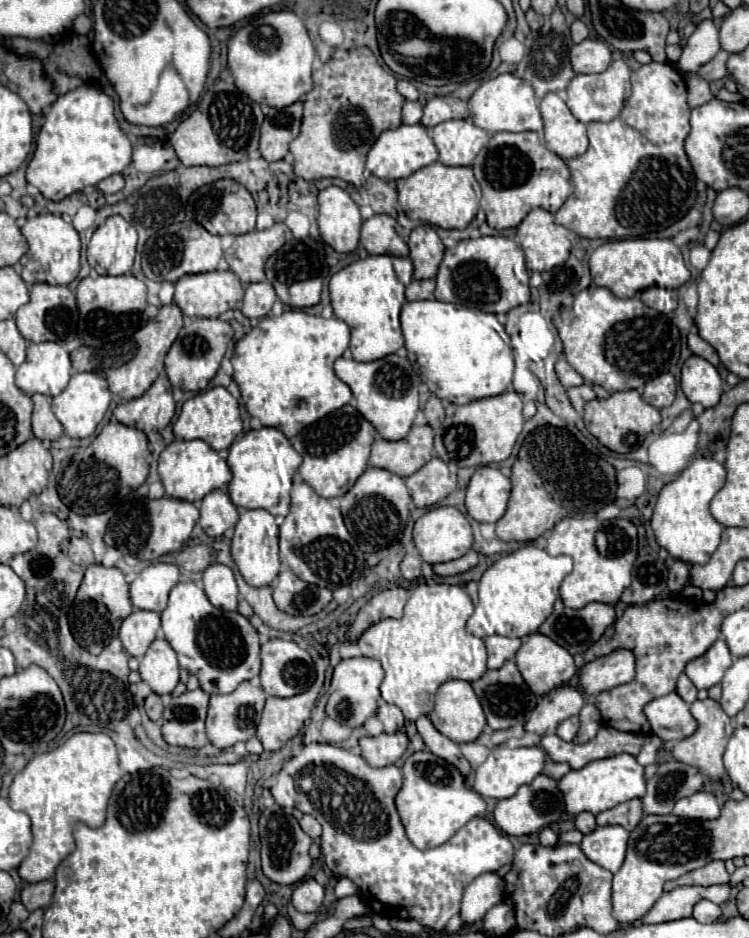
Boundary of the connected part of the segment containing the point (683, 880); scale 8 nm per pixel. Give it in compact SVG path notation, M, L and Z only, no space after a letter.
M713 860L711 864L705 864L699 870L687 872L677 880L671 880L665 884L665 890L673 890L679 886L711 886L711 884L727 884L729 874L725 870L725 864L721 860Z

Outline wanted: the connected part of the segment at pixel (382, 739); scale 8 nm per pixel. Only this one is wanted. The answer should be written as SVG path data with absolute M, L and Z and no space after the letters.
M405 732L381 734L377 738L361 738L361 756L375 768L395 764L407 750L409 738Z

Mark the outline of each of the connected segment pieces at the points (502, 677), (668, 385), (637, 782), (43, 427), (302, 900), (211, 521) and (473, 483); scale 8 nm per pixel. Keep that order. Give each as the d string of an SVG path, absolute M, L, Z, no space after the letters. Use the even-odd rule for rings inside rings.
M507 660L503 664L503 668L499 668L499 670L487 670L471 686L473 686L475 694L479 696L481 706L485 710L485 716L487 716L487 724L493 730L505 730L505 728L511 728L511 726L523 722L523 718L535 708L535 696L529 690L529 686L525 684L525 680L519 674L513 660Z
M665 372L661 376L657 376L655 380L649 380L645 384L645 392L643 392L643 398L655 406L655 408L665 408L665 406L671 406L673 400L675 400L675 390L677 390L677 382L675 378Z
M621 752L619 756L607 756L607 760L593 760L581 770L571 770L559 780L559 788L565 796L565 808L569 814L577 816L579 812L599 814L631 798L643 798L647 792L645 768L637 762L635 756Z
M35 394L33 404L33 434L39 440L57 440L63 434L63 426L51 412L51 398Z
M313 878L303 880L301 884L297 884L291 902L299 912L319 912L323 902L323 886L317 884Z
M213 490L201 500L199 524L207 536L219 538L227 528L233 528L239 520L237 506L229 500L223 490Z
M491 462L473 470L475 474L469 480L465 496L467 512L477 522L497 522L505 514L511 480L493 468Z

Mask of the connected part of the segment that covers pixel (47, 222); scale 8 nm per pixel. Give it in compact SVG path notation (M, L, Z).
M39 214L35 218L27 218L27 222L21 228L21 234L25 236L25 240L29 244L27 254L19 260L23 266L21 276L23 276L25 284L37 284L37 282L69 284L77 278L79 268L81 268L79 266L79 252L81 252L79 234L61 216Z

